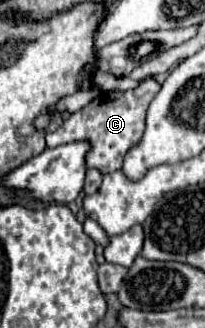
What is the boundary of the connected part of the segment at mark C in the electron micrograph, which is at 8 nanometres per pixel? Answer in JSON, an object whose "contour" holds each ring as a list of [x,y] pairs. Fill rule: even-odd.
{"contour":[[[148,78],[138,84],[134,90],[126,92],[106,92],[92,100],[86,108],[74,112],[60,128],[46,134],[46,144],[50,148],[60,144],[70,144],[78,140],[90,142],[90,152],[86,154],[86,168],[96,168],[102,174],[114,172],[122,168],[122,160],[138,140],[142,140],[142,132],[146,128],[146,108],[150,100],[158,94],[160,84],[154,78]]]}

